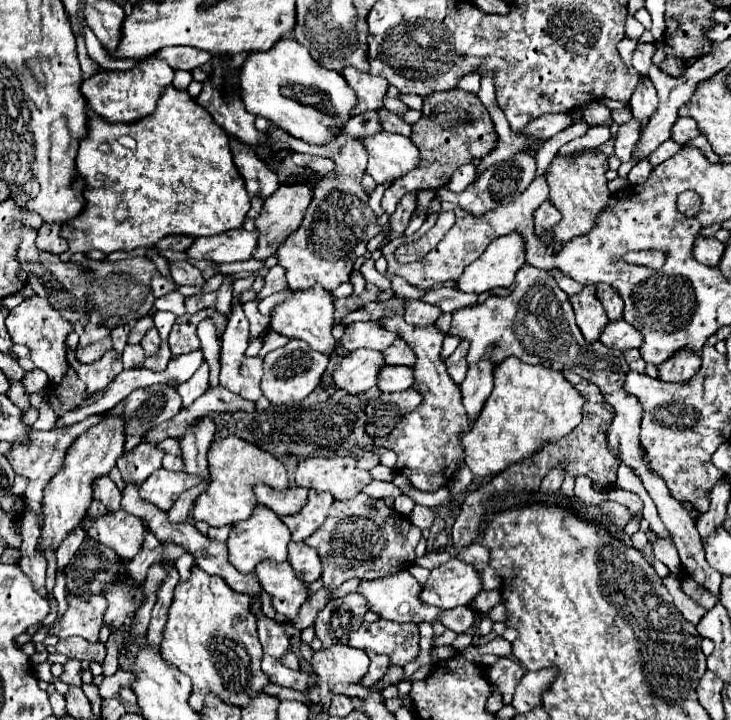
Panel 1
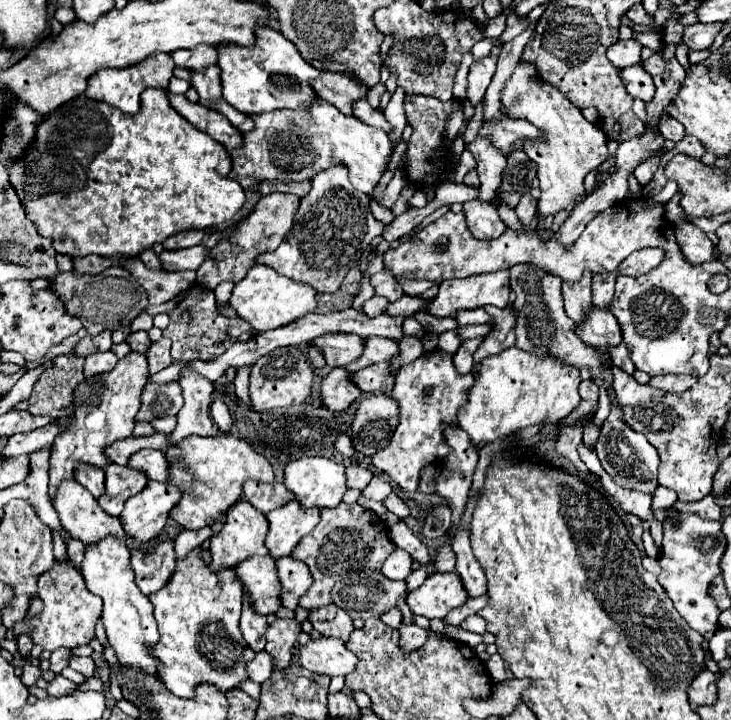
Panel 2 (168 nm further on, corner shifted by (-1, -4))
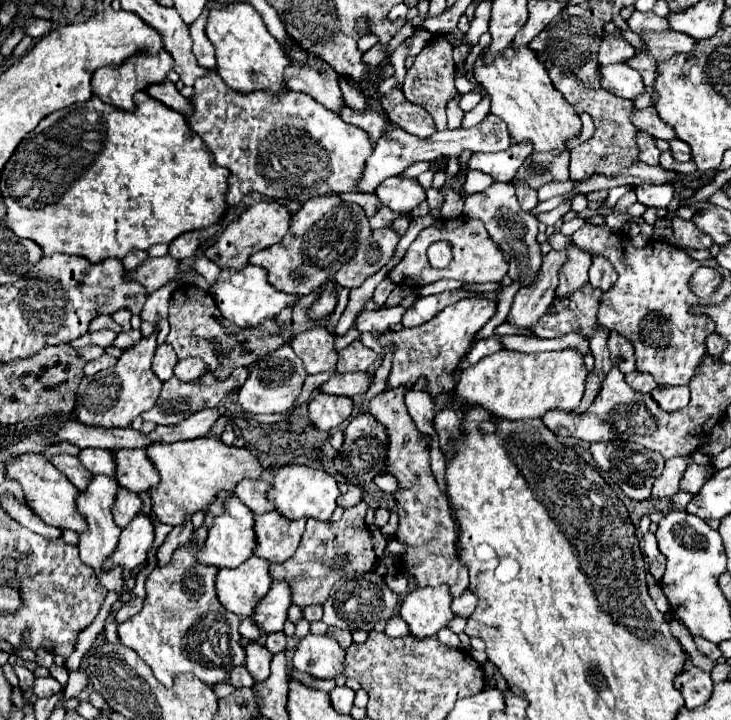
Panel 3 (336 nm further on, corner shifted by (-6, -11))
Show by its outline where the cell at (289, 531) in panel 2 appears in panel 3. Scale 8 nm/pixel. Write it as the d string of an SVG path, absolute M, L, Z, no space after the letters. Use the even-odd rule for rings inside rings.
M268 512L256 518L256 556L268 560L270 564L284 562L292 552L296 552L300 538L306 528L306 518L288 520L286 516Z

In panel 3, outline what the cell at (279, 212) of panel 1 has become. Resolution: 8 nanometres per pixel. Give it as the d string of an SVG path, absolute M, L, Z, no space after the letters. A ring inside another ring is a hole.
M270 200L270 202L258 202L254 206L250 206L246 212L240 214L240 218L232 220L226 230L222 232L222 236L216 240L216 244L212 244L210 248L206 248L206 256L216 262L220 268L234 268L234 270L244 270L248 266L248 258L260 250L270 248L272 244L278 244L284 234L288 232L288 226L292 222L292 212L280 204L278 200Z

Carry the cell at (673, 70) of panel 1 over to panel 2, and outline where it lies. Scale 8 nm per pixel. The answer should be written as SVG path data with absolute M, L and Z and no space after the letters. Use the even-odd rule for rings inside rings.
M659 53L651 55L649 59L641 59L641 65L643 65L643 69L645 69L649 75L661 75L663 69L665 69L665 61L663 61L663 57L661 57Z

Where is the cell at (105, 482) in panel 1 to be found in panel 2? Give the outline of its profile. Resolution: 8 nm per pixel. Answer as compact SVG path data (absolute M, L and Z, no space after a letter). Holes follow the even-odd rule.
M79 465L79 469L75 469L75 481L81 483L95 499L105 493L103 469L91 469L91 465Z

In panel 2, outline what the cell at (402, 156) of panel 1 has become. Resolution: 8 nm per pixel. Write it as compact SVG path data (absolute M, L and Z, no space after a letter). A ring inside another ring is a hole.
M317 99L311 109L279 109L251 117L255 129L243 133L243 149L233 149L231 179L249 189L261 181L305 181L329 165L347 165L351 183L357 191L371 193L387 169L391 141L383 129L363 125L353 115L343 115L331 103Z

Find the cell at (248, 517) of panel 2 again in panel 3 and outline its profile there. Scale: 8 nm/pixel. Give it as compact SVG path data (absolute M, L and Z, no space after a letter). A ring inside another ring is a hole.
M230 496L226 500L226 510L222 516L214 518L212 528L208 530L208 538L204 546L198 550L198 560L204 566L216 566L216 568L236 568L242 562L246 562L250 556L254 556L254 550L258 546L256 532L254 532L254 514L246 504L242 504L240 498Z

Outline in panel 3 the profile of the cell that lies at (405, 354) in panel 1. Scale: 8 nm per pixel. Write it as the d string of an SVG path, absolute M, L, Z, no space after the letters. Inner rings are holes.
M356 340L344 350L340 350L340 360L336 368L340 374L348 374L348 372L358 372L358 370L368 370L376 360L380 360L380 354L376 354L372 348L362 346L362 342Z

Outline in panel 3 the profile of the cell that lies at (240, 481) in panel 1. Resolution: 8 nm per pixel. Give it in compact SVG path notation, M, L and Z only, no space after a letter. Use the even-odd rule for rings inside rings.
M204 436L196 440L182 440L176 444L152 444L146 448L150 462L160 474L160 484L152 488L152 512L162 524L182 526L186 514L208 512L222 490L232 492L244 478L260 478L264 468L248 448L226 446L220 438Z

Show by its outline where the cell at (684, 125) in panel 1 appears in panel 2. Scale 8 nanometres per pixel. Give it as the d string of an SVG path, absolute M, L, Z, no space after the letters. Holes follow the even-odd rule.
M669 117L667 121L661 121L661 123L659 123L659 131L663 133L663 137L665 137L665 139L671 139L673 143L681 141L681 139L683 139L683 135L685 135L683 125L681 125L679 121L671 119L671 117Z

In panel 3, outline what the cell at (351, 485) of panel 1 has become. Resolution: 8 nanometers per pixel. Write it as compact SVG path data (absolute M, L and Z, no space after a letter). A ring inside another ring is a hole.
M284 466L274 476L272 490L268 492L268 498L274 502L276 510L282 516L288 516L290 520L298 518L316 518L316 520L328 520L336 510L336 500L340 496L338 482L332 474L326 470L316 470L310 466Z

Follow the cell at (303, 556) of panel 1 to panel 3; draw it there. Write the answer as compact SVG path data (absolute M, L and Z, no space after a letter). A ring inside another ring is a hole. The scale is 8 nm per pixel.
M274 580L272 588L268 590L268 596L260 600L256 606L256 624L260 626L262 634L272 634L282 630L284 622L288 620L288 608L292 606L292 588L286 580Z

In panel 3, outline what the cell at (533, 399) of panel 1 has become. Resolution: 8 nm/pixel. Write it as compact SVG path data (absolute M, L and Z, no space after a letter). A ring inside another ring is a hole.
M502 348L496 354L490 354L482 358L476 366L466 366L458 378L456 384L456 410L462 412L462 408L470 406L480 406L488 412L488 420L484 420L478 428L484 434L496 432L498 420L522 420L522 418L542 418L550 410L564 410L572 412L578 408L582 394L584 394L584 384L586 384L586 368L584 368L584 358L578 350L566 348L560 352L514 352Z

